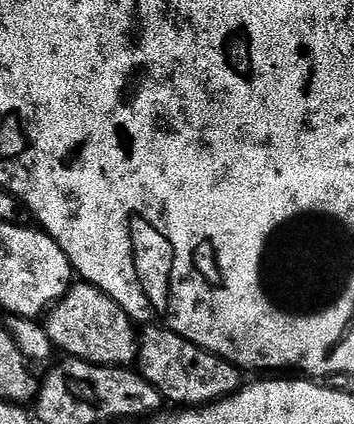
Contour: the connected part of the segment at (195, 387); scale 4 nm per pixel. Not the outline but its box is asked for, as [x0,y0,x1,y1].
[139,323,243,407]

